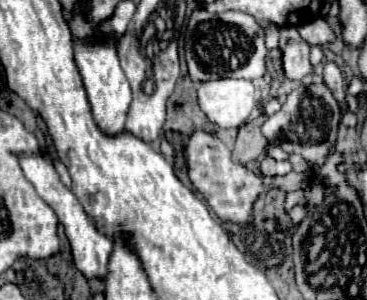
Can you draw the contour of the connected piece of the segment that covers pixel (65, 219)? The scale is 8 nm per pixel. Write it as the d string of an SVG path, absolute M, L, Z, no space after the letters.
M22 153L18 155L18 163L26 175L26 179L34 185L34 189L38 191L38 195L54 209L54 213L58 215L60 223L64 225L64 231L66 231L66 237L72 245L72 257L74 257L74 265L76 269L80 269L84 273L86 279L104 279L106 277L106 267L108 267L108 259L110 259L110 251L114 249L114 241L108 239L106 235L100 235L94 227L94 223L88 219L88 215L84 213L80 201L76 199L76 195L72 193L70 187L66 187L54 165L42 155L42 153Z

